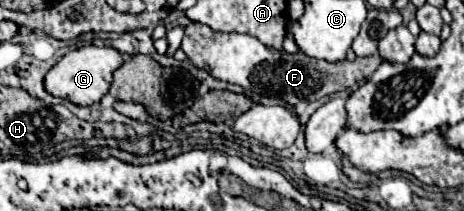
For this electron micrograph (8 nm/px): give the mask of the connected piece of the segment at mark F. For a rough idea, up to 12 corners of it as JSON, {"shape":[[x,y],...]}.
{"shape":[[189,23],[181,49],[215,79],[287,105],[353,89],[379,55],[323,63]]}

